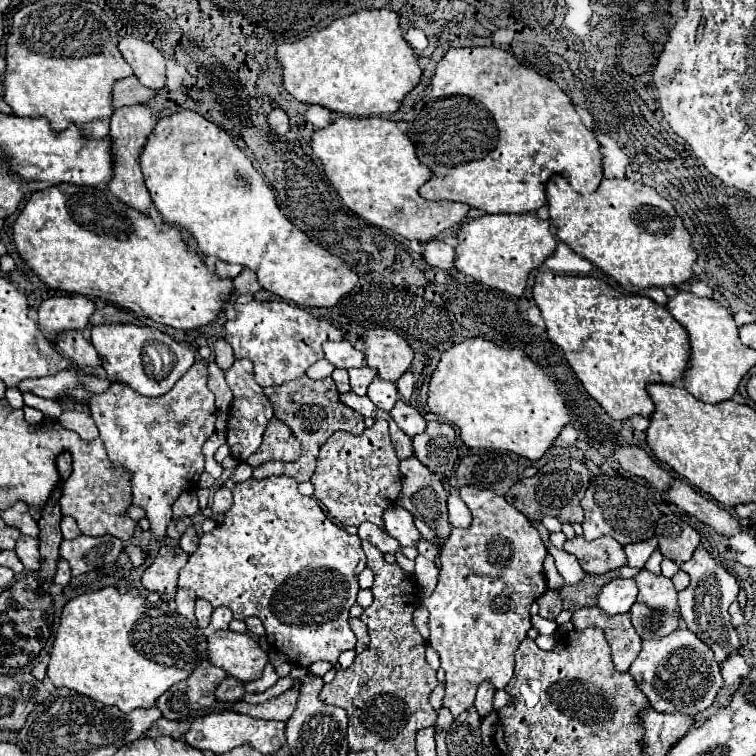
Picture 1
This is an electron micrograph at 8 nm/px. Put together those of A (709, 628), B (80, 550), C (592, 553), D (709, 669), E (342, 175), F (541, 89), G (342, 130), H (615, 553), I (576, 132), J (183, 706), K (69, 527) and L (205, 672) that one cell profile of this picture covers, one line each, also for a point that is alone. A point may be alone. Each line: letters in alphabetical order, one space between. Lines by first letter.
A
B
C H
D
E G
F I
J L
K

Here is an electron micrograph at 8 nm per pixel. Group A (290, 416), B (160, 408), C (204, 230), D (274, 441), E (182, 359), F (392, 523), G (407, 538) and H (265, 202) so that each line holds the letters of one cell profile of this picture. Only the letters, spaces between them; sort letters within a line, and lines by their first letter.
A
B
C H
D
E
F G

